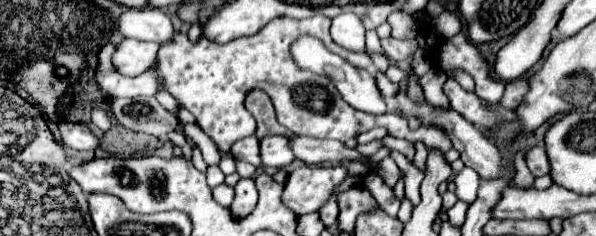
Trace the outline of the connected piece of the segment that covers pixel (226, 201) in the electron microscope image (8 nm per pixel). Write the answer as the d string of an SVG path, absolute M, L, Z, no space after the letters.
M223 183L223 185L219 185L219 187L213 189L213 197L215 197L221 205L229 207L231 201L233 201L233 187L229 187L229 185Z

